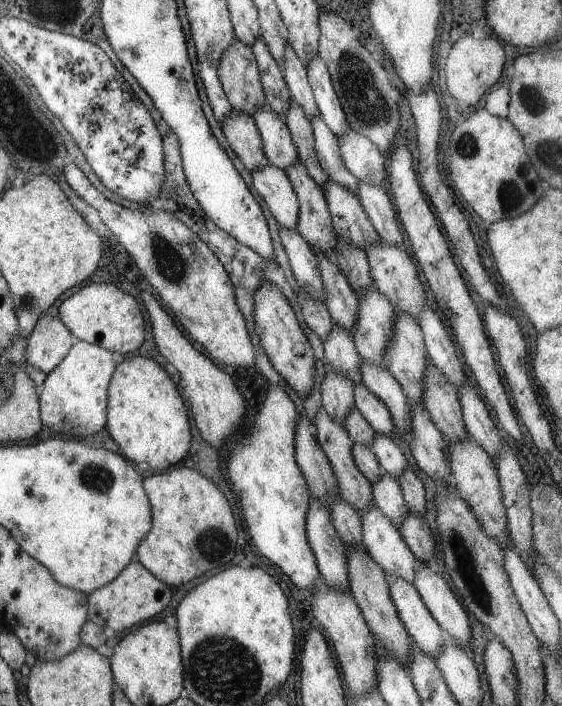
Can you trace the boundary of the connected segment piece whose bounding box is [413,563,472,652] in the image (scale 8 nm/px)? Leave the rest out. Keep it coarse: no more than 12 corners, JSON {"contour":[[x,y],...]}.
{"contour":[[417,563],[414,584],[443,632],[470,652],[468,614],[448,582]]}

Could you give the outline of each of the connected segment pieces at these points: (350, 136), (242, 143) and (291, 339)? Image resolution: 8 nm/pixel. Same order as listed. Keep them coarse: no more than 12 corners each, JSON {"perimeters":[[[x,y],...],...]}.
{"perimeters":[[[352,129],[337,140],[342,162],[360,182],[381,188],[382,152]],[[232,108],[221,128],[250,174],[268,166],[252,116]],[[274,284],[254,294],[256,334],[274,370],[304,400],[316,358]]]}

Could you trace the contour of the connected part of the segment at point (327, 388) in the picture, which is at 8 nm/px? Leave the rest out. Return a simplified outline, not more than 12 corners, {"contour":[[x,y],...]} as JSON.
{"contour":[[327,368],[322,409],[342,423],[354,410],[353,384]]}

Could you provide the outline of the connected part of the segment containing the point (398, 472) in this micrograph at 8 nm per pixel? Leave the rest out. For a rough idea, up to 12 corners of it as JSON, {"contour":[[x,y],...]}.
{"contour":[[376,434],[371,450],[383,472],[398,481],[408,468],[393,438]]}

